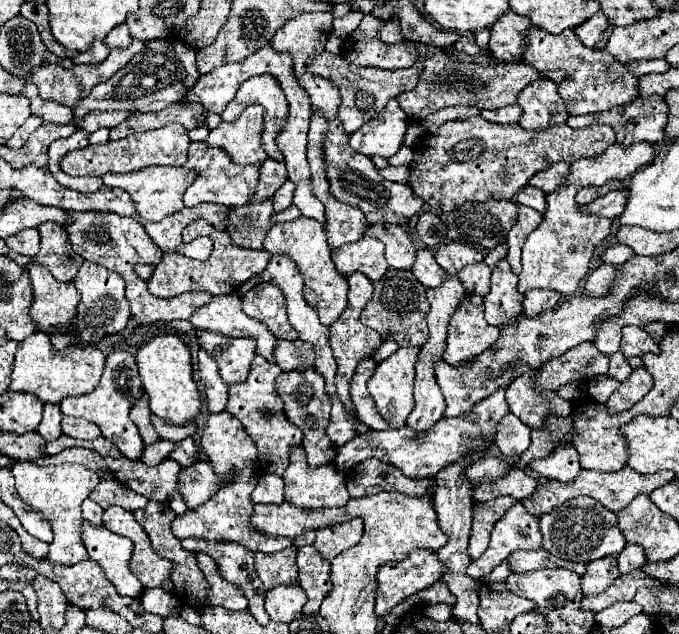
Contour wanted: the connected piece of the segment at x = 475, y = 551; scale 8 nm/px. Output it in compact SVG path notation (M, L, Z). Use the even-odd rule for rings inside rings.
M497 497L485 503L475 503L473 507L473 525L471 525L471 537L469 537L469 555L471 559L477 559L483 555L483 551L489 545L489 535L493 525L517 503L515 497Z

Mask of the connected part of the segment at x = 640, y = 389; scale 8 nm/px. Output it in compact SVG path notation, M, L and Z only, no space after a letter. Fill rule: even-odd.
M643 367L635 369L631 373L631 377L627 381L623 381L617 391L611 393L609 401L605 403L607 411L613 415L613 413L621 413L621 411L631 409L635 403L639 403L649 393L651 383L653 383L653 379Z

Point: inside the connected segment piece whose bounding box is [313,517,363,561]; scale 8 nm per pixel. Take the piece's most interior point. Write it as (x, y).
(330, 541)

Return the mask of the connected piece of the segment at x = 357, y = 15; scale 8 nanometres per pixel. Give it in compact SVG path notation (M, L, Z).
M355 9L355 11L349 11L347 15L343 15L343 17L337 17L337 19L333 19L333 35L337 35L337 37L341 37L341 39L345 39L347 37L347 33L351 33L357 25L359 25L359 21L363 19L363 11L359 11L359 9Z

